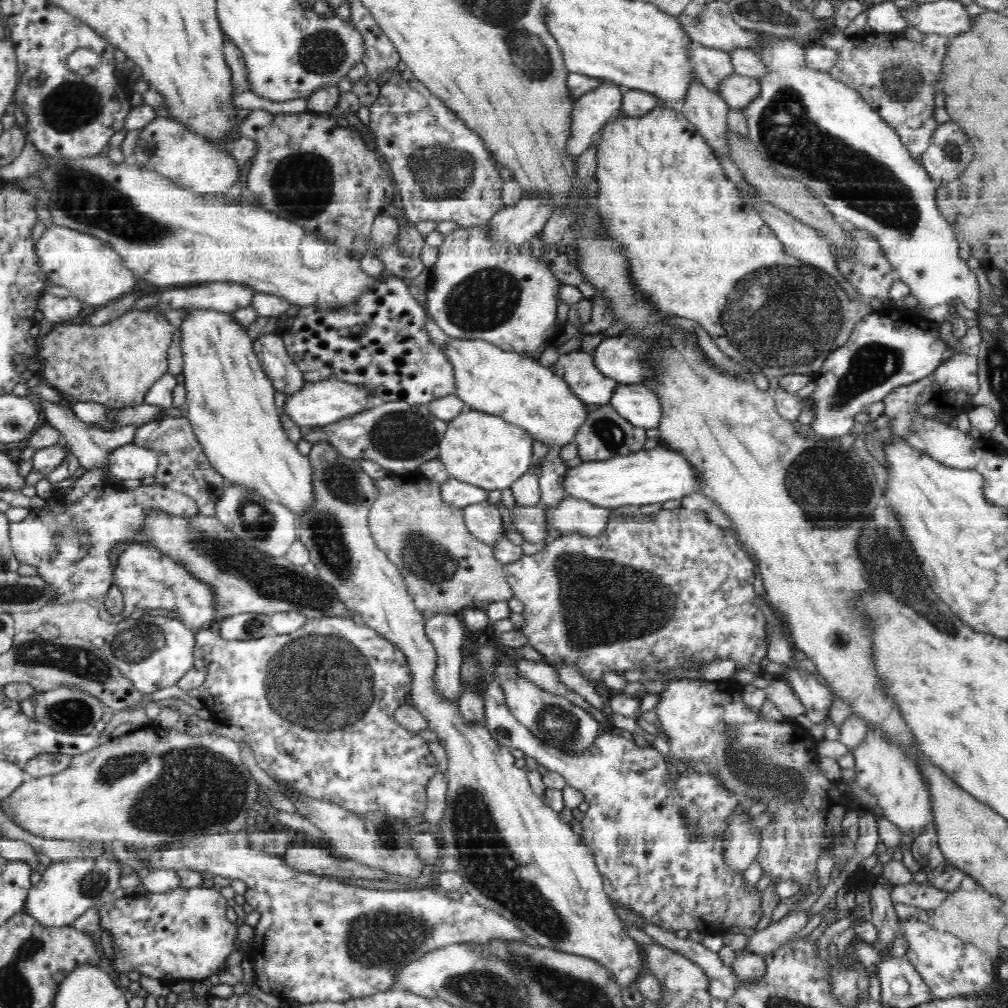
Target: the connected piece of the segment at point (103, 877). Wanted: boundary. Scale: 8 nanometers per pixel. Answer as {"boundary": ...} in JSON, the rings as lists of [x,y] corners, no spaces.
{"boundary":[[[110,850],[95,859],[74,856],[61,861],[51,861],[41,880],[28,892],[24,911],[48,927],[72,924],[88,908],[100,908],[115,898],[114,890],[120,889],[120,868],[116,856]]]}

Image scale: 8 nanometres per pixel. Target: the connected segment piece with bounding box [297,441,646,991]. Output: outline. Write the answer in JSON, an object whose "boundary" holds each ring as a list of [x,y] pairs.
{"boundary":[[[328,441],[313,443],[309,459],[313,503],[297,518],[298,539],[309,550],[309,560],[316,565],[319,578],[331,587],[346,611],[353,612],[361,624],[374,630],[378,637],[388,640],[406,657],[411,675],[412,701],[409,703],[424,714],[438,740],[446,742],[447,793],[445,809],[438,820],[443,845],[440,848],[440,861],[436,864],[437,871],[458,873],[473,900],[482,900],[482,904],[494,904],[494,908],[502,908],[510,920],[518,920],[518,924],[522,924],[522,928],[526,928],[526,932],[538,940],[536,946],[592,957],[610,968],[620,990],[627,989],[644,972],[645,959],[642,948],[626,931],[625,926],[628,924],[620,920],[615,905],[603,889],[603,878],[589,845],[578,834],[574,834],[568,823],[563,823],[558,813],[533,791],[527,770],[514,766],[516,758],[512,756],[510,747],[498,743],[484,726],[468,724],[462,717],[460,704],[445,700],[435,686],[434,673],[439,664],[437,650],[425,634],[426,619],[414,605],[414,597],[406,587],[406,580],[398,567],[386,558],[386,554],[374,544],[373,536],[370,536],[368,516],[373,502],[380,496],[377,485],[368,473],[362,471],[358,459],[343,457]]]}

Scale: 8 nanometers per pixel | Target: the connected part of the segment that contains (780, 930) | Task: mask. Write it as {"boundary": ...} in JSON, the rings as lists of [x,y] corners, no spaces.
{"boundary":[[[808,909],[787,914],[780,920],[770,923],[764,929],[748,936],[747,946],[744,949],[758,955],[772,952],[784,943],[788,943],[794,935],[810,928],[816,920],[816,917],[810,918]]]}

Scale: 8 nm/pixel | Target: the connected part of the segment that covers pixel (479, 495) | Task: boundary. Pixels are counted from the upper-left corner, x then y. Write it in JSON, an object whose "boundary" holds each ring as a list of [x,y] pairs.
{"boundary":[[[450,477],[441,484],[442,500],[453,507],[462,508],[477,502],[486,502],[488,493],[485,488],[480,488],[475,484],[456,480]]]}

